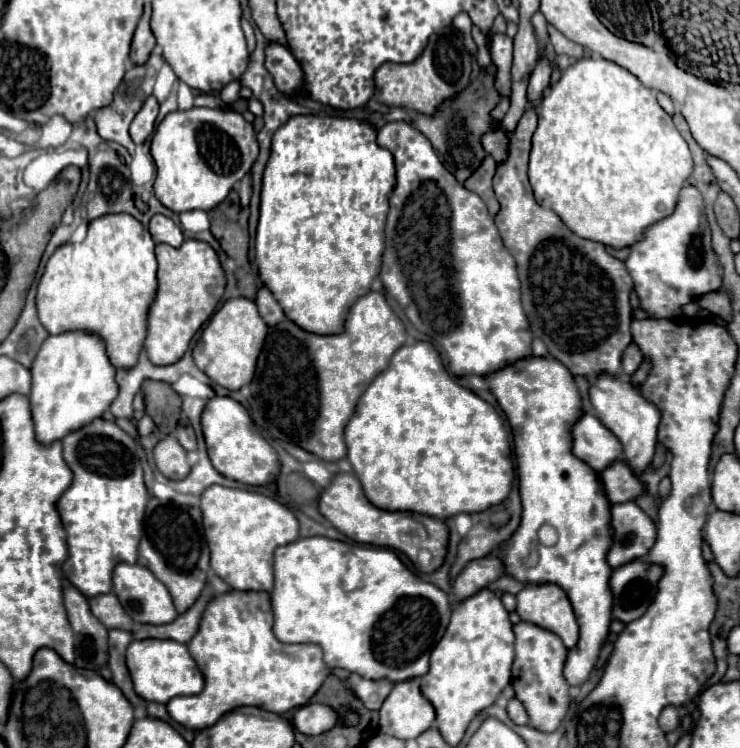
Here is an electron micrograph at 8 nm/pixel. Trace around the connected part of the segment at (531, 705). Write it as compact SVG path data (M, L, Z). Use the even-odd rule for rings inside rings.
M520 622L514 626L514 634L516 634L516 646L514 646L516 660L512 666L512 684L516 690L516 698L524 704L528 716L532 718L530 724L536 730L554 732L570 706L570 696L568 696L570 686L562 676L568 650L554 632L548 632L536 624Z

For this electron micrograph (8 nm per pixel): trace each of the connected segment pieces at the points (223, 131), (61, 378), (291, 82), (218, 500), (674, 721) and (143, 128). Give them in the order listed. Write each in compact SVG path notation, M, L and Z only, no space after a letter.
M190 108L186 112L172 112L168 114L156 128L150 146L152 158L158 168L158 176L154 182L156 198L170 208L172 212L186 212L186 210L212 210L220 204L234 182L242 180L256 156L258 156L258 142L252 124L248 124L238 112L234 110L212 110L212 108Z
M86 330L48 336L32 364L30 406L36 426L36 438L42 444L64 438L68 432L90 424L102 416L116 398L116 368L108 360L104 340Z
M268 42L264 48L264 66L272 74L276 88L282 94L296 94L302 86L302 70L292 52L278 42Z
M212 486L202 494L204 538L208 542L212 572L234 590L272 590L272 558L278 546L298 538L298 520L284 504L240 488Z
M674 706L664 708L662 714L660 714L658 724L660 724L660 728L662 728L664 732L672 732L672 730L676 730L678 724L680 724L680 720L678 720L678 710L676 710Z
M148 96L148 100L144 102L142 110L136 114L136 118L130 124L130 136L132 140L140 146L152 132L154 132L154 124L156 124L156 116L158 116L158 100L154 96Z

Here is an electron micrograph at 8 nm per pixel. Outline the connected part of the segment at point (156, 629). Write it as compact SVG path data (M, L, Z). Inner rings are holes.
M202 592L202 596L196 600L196 604L180 614L174 622L170 624L162 624L162 626L152 626L152 624L140 624L134 632L134 640L144 640L144 638L170 638L176 642L186 644L198 630L198 622L202 616L202 610L206 606L206 602L210 600L210 592Z

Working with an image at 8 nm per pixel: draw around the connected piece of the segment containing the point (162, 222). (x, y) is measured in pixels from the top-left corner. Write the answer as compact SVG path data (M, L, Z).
M164 214L152 216L152 220L150 220L150 234L152 234L156 244L164 242L164 244L170 244L170 246L178 248L184 242L182 230Z

